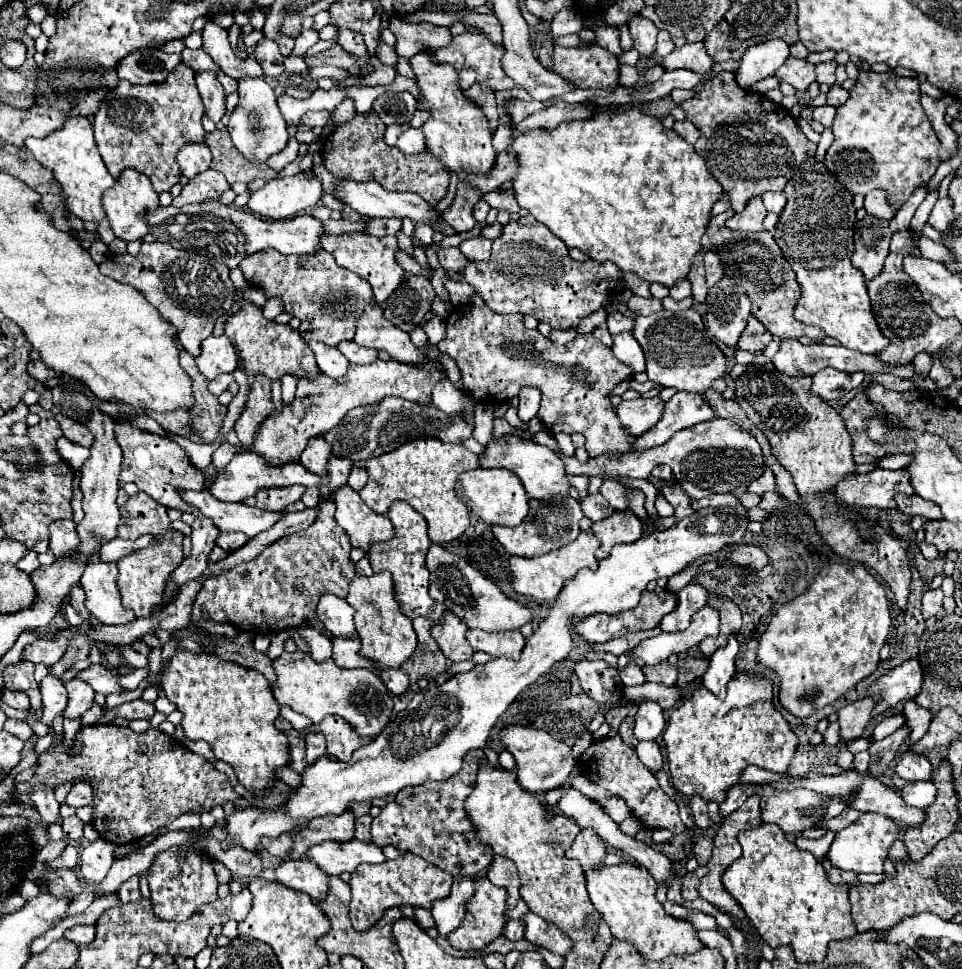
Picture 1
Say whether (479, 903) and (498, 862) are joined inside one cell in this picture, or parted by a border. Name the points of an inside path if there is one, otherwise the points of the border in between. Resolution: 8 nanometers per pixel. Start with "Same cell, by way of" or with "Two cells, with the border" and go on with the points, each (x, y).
Two cells, with the border (487, 877), (487, 879), (489, 879), (489, 881), (491, 881), (493, 885), (504, 887), (507, 890), (506, 910)

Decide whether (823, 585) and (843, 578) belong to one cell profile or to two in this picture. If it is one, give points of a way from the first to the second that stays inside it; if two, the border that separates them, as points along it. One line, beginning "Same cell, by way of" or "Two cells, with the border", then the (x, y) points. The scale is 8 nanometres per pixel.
Same cell, by way of (833, 583)

